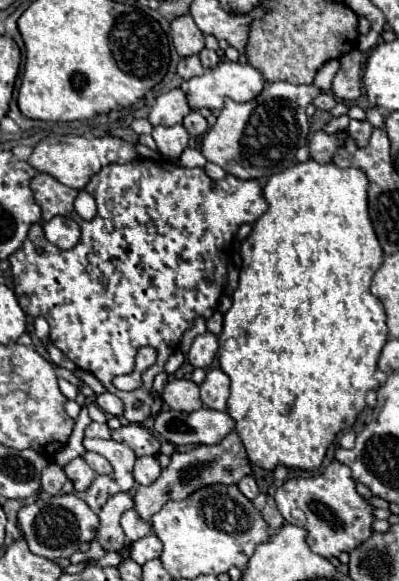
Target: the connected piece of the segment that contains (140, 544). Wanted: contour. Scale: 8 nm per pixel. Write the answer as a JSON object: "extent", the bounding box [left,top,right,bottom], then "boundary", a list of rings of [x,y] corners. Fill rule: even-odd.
{"extent":[131,535,163,565],"boundary":[[[149,535],[149,537],[143,537],[131,545],[131,559],[139,565],[145,565],[149,559],[159,557],[161,551],[163,551],[161,541],[155,535]]]}

